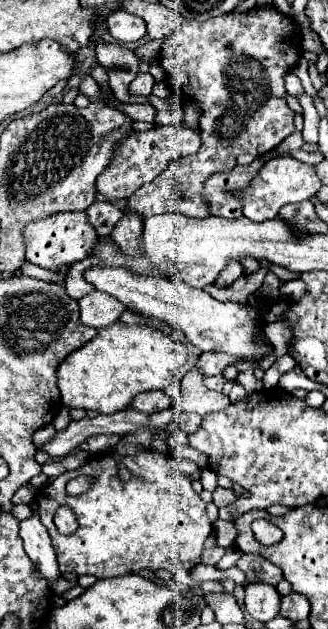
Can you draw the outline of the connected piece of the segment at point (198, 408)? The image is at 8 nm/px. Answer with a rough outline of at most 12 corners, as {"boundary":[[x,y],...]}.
{"boundary":[[192,368],[182,378],[178,410],[208,414],[230,400],[210,392]]}

